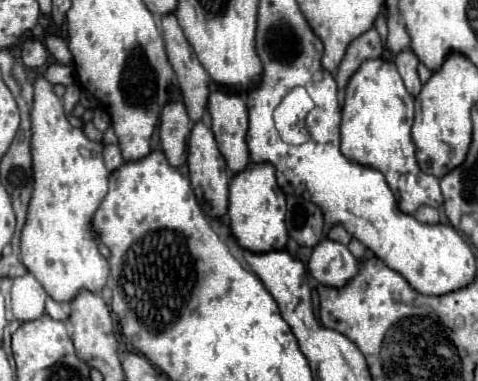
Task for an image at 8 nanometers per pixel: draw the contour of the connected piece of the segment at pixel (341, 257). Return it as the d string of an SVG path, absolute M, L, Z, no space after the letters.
M324 239L314 247L308 261L308 271L318 283L326 287L340 287L340 283L348 283L348 279L356 275L356 263L358 259L346 245Z

